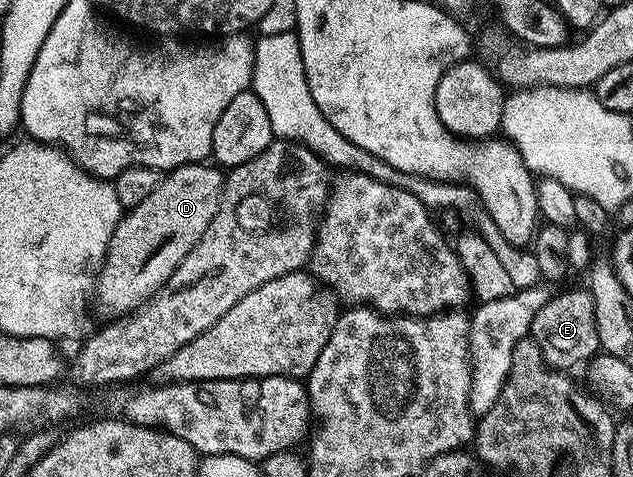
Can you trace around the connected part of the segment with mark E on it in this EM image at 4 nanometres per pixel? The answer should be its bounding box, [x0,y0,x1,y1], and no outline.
[529,290,600,370]

